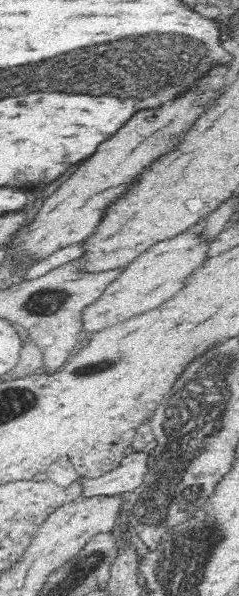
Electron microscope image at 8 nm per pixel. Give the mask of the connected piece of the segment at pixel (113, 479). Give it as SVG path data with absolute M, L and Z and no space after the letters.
M151 441L142 452L133 452L124 457L122 463L113 471L95 478L80 478L80 498L96 496L119 496L122 493L134 492L142 484L147 468L147 457L157 442Z

